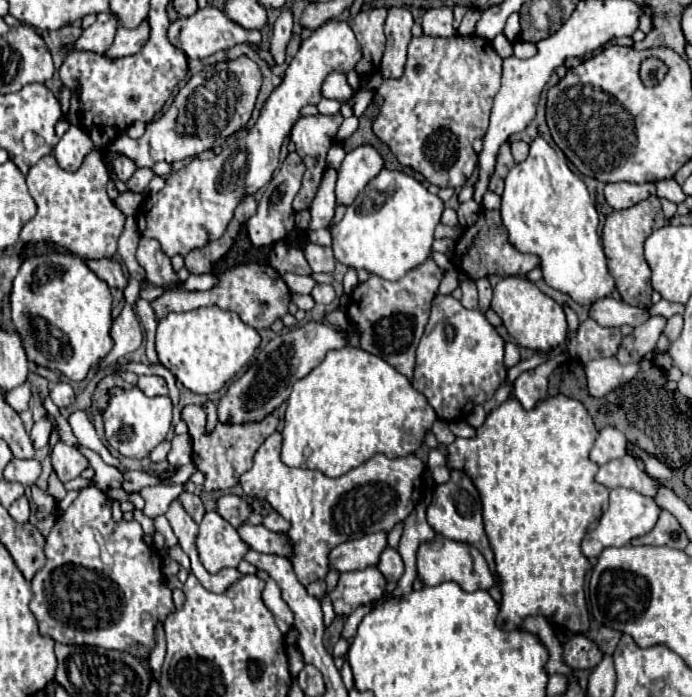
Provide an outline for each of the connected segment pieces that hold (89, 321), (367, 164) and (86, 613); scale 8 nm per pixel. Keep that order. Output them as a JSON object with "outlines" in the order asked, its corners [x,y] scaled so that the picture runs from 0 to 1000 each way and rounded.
{"outlines":[[[[51,364],[33,373],[16,416],[16,462],[36,491],[42,516],[91,534],[100,545],[120,545],[126,534],[163,499],[160,473],[160,419],[111,364]]],[[[525,207],[507,215],[490,241],[484,273],[487,290],[504,296],[516,284],[516,278],[533,264],[533,258],[542,255],[553,241],[556,230],[542,209]]],[[[137,697],[117,703],[108,720],[79,743],[62,786],[68,806],[45,835],[45,878],[56,892],[56,907],[71,910],[79,921],[88,924],[129,924],[155,933],[181,933],[212,950],[218,933],[224,930],[224,898],[250,881],[253,869],[247,846],[241,844],[233,824],[236,801],[221,786],[215,786],[207,769],[210,766],[204,752],[195,743],[186,749],[163,746],[155,709]]]]}

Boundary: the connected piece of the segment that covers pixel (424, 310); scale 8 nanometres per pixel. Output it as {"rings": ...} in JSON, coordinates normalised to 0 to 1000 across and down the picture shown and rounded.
{"rings":[[[617,370],[605,385],[591,387],[579,402],[562,405],[536,393],[530,405],[519,407],[501,433],[501,453],[519,468],[522,499],[553,514],[582,539],[597,545],[600,502],[620,459],[620,439],[632,422],[640,387],[626,370]]]}

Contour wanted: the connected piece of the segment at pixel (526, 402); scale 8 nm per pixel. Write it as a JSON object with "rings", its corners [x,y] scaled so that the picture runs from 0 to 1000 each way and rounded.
{"rings":[[[811,505],[802,515],[782,522],[776,525],[776,528],[770,528],[770,531],[756,534],[756,537],[744,545],[744,571],[753,577],[753,582],[756,582],[759,588],[770,588],[770,582],[773,582],[776,577],[793,571],[790,542],[793,542],[796,534],[821,512],[821,505]]]}

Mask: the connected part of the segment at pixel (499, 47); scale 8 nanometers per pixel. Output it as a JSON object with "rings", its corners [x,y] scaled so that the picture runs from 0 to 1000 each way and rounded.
{"rings":[[[721,49],[710,63],[712,63],[715,75],[718,75],[724,83],[733,83],[733,80],[741,77],[741,66],[738,66],[738,60],[736,60],[727,49]]]}

